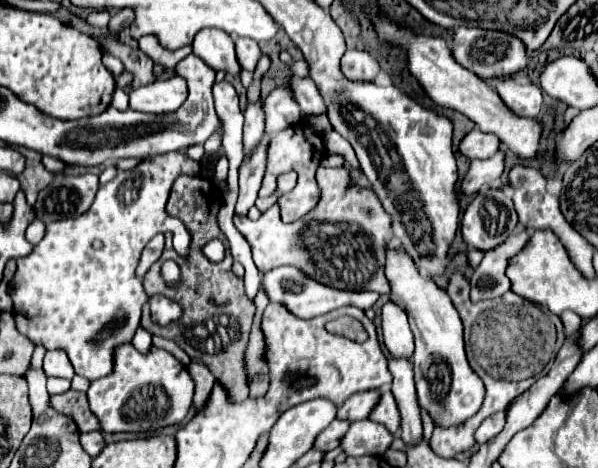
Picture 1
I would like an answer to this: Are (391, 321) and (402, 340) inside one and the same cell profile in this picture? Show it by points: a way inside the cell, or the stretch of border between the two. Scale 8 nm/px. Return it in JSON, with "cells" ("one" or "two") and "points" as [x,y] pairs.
{"cells":"one","points":[[394,331]]}

